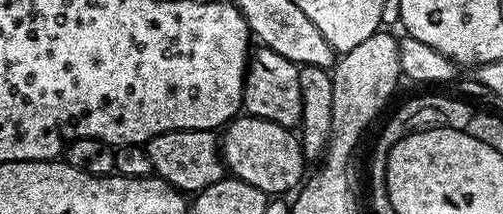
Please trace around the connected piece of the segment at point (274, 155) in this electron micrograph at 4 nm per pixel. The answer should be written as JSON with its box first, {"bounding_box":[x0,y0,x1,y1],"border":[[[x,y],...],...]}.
{"bounding_box":[220,116,303,196],"border":[[[239,116],[225,127],[224,133],[220,138],[220,149],[225,169],[233,177],[265,190],[270,196],[285,195],[282,194],[285,190],[293,191],[303,181],[302,144],[295,135],[294,138],[290,135],[293,133],[287,127],[272,124],[263,118]]]}

